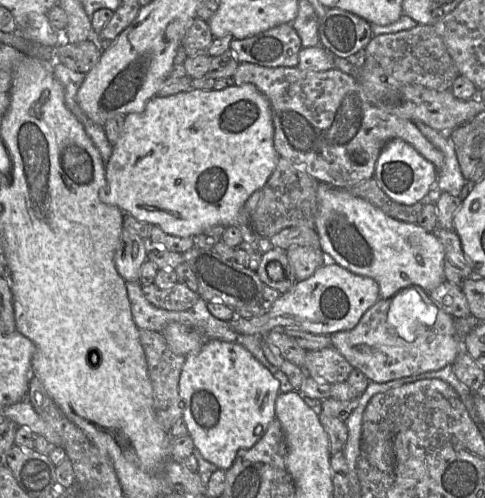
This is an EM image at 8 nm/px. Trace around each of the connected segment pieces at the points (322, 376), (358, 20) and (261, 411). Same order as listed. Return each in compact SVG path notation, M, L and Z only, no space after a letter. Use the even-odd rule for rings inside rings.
M335 348L307 351L303 366L306 374L318 382L345 382L354 367Z
M330 8L319 19L320 44L333 55L349 58L363 52L373 33L365 19L339 8Z
M210 339L198 353L186 357L179 394L183 401L182 418L195 448L204 459L226 471L238 451L253 447L276 418L280 382L243 345Z

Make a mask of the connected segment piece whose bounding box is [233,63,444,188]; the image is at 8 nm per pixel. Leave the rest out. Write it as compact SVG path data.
M240 63L233 75L233 79L234 85L236 86L241 86L248 83L253 84L268 99L271 107L272 121L274 126L274 147L276 152L280 157L289 160L296 168L306 172L309 176L312 176L319 182L324 182L338 188L349 188L374 177L376 162L382 149L390 140L395 138L402 139L414 147L423 157L433 163L438 173L444 165L444 155L442 152L421 133L421 131L412 121L387 113L373 105L369 101L358 81L352 75L347 74L337 68L327 71L314 71L302 70L298 67L268 68L253 63Z

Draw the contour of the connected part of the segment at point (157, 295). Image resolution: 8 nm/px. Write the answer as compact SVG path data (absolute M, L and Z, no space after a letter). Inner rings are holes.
M177 282L174 286L167 289L161 289L156 284L142 285L143 293L146 299L155 307L171 310L185 311L193 307L199 294L192 291L185 284Z

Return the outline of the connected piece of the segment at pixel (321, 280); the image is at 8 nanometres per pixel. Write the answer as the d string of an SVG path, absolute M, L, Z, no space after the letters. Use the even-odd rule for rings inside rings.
M337 263L327 264L306 280L298 281L289 292L281 294L265 314L251 319L234 317L229 323L241 334L259 337L274 328L283 327L332 335L356 327L365 312L379 299L379 285L374 279L355 274Z

